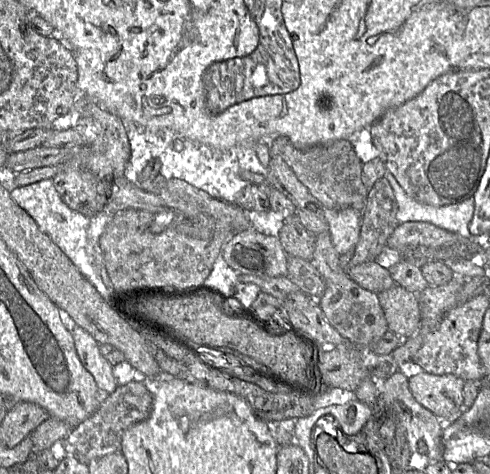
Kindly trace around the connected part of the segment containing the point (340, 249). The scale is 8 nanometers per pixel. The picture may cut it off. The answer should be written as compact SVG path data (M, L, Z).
M324 208L323 214L329 224L334 248L340 255L346 254L359 240L362 212L354 208Z

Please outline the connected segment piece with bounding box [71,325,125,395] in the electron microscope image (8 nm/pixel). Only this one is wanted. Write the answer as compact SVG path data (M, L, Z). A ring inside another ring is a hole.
M76 325L71 331L77 355L85 369L93 376L97 387L104 394L111 394L118 387L124 372L115 369L101 355L99 343L82 327Z

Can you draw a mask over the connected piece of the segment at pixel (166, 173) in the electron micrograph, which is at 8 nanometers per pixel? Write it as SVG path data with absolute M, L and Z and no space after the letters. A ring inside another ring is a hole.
M123 122L130 144L130 159L124 177L131 183L140 184L140 175L152 159L161 162L160 175L165 179L181 179L208 193L214 198L231 204L238 203L239 194L249 184L240 177L242 171L251 171L267 177L267 167L259 161L255 147L257 143L242 143L225 152L214 151L191 140L180 140L171 134L154 133L133 122Z

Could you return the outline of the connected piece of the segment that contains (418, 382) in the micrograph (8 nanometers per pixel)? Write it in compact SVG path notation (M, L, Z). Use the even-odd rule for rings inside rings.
M423 371L408 379L408 387L415 400L445 424L454 422L463 412L464 382L452 374L435 375Z

